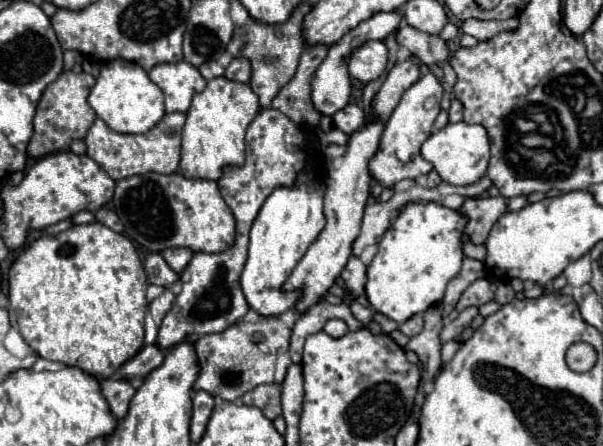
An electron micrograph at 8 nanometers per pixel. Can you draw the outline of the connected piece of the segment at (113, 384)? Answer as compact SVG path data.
M103 380L101 394L111 408L111 414L121 420L127 414L127 406L135 394L135 388L127 380Z

